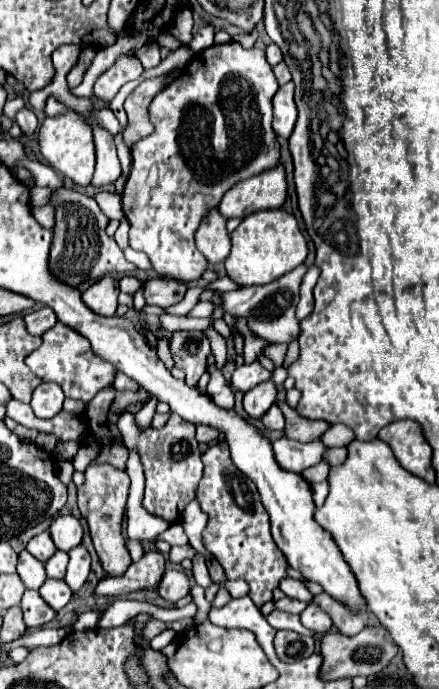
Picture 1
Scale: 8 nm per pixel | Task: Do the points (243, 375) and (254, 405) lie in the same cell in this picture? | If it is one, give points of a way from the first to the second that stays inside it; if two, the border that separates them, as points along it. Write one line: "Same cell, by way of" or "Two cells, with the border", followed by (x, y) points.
Two cells, with the border (244, 393), (254, 388), (254, 386), (257, 386), (262, 382), (267, 382), (271, 379)

